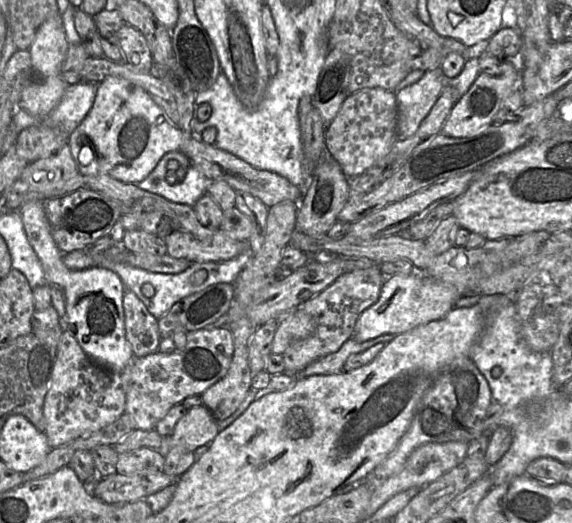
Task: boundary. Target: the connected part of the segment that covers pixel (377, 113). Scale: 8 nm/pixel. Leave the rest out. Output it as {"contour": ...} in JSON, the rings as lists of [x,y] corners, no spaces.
{"contour":[[[379,87],[362,89],[348,96],[335,119],[328,126],[326,130],[326,152],[339,163],[348,178],[359,176],[392,150],[397,141],[397,123],[398,108],[394,91]]]}

